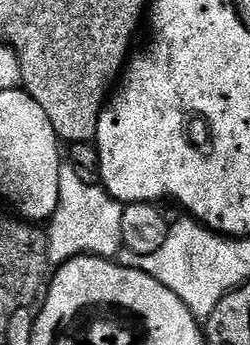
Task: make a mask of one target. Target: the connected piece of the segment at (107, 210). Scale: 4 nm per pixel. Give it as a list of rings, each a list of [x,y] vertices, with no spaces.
[[[73,164],[60,168],[60,204],[49,220],[46,230],[48,256],[51,263],[61,264],[80,254],[94,254],[98,258],[119,257],[122,244],[122,207],[101,185],[93,186]]]

